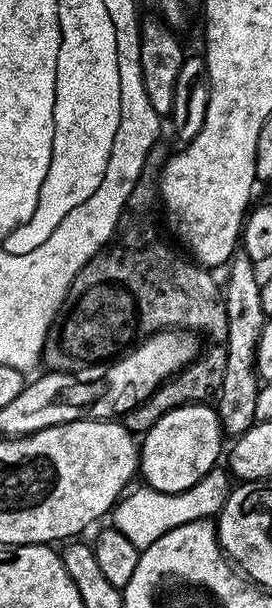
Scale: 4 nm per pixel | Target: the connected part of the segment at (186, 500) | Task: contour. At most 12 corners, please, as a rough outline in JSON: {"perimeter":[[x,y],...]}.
{"perimeter":[[210,470],[185,492],[124,493],[114,529],[142,548],[222,512],[233,489]]}

